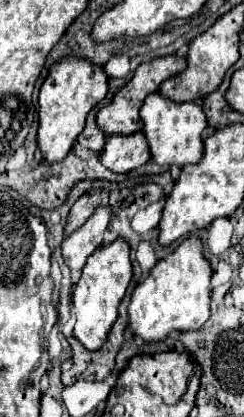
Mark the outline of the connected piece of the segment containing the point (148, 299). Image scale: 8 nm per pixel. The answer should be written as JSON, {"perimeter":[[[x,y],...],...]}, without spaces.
{"perimeter":[[[191,235],[187,237],[171,255],[157,261],[147,279],[139,283],[131,295],[129,303],[129,323],[127,327],[135,337],[141,337],[145,343],[165,341],[171,331],[191,331],[199,329],[211,315],[209,311],[209,281],[211,265],[203,257],[201,239]]]}

